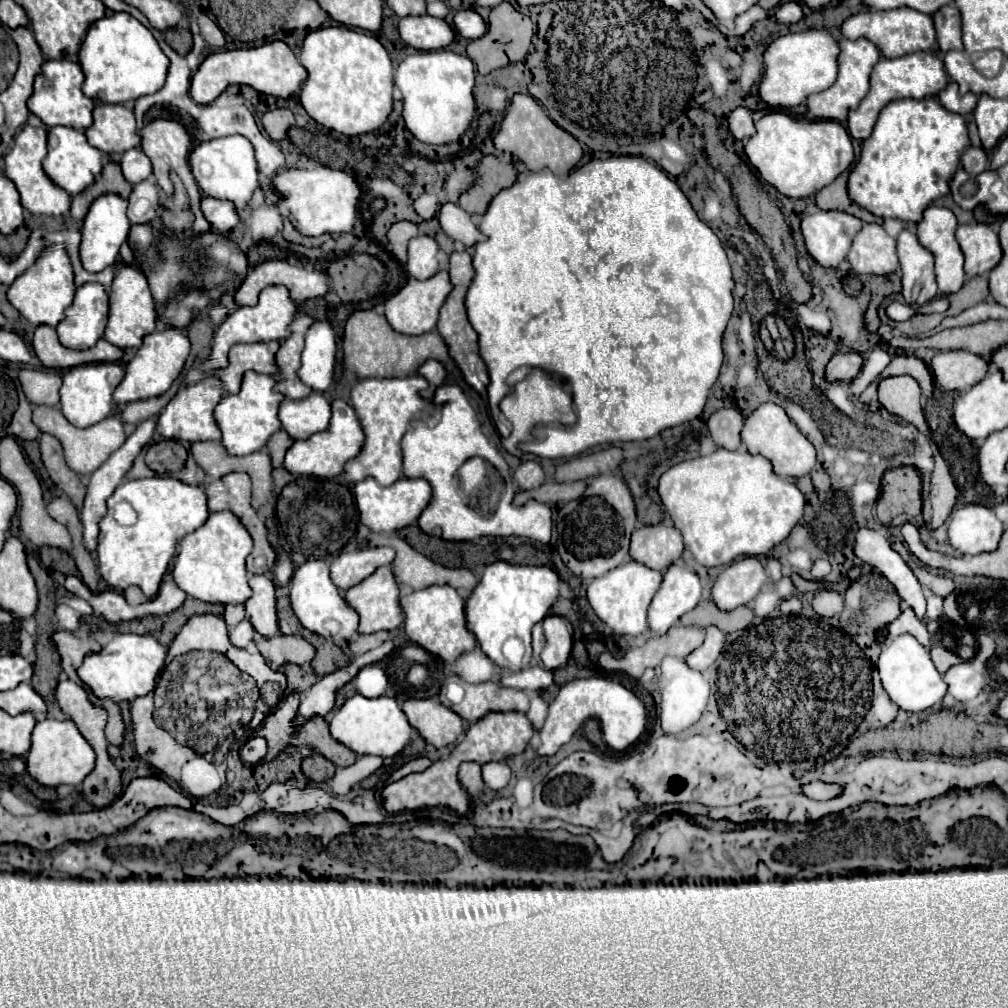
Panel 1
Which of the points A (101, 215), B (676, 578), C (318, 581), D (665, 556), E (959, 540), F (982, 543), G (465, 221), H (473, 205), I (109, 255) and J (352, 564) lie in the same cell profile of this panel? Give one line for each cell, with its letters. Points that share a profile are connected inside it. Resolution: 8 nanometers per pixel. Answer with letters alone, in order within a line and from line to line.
A I
B
C
D
E F
G
H
J

